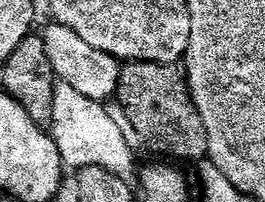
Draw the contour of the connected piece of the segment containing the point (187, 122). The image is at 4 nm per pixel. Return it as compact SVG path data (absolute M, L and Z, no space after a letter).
M141 60L125 63L120 69L115 99L124 107L127 127L132 127L144 139L145 146L160 155L157 157L197 162L207 157L206 126L196 112L192 91L188 89L188 73L179 63L155 64Z

